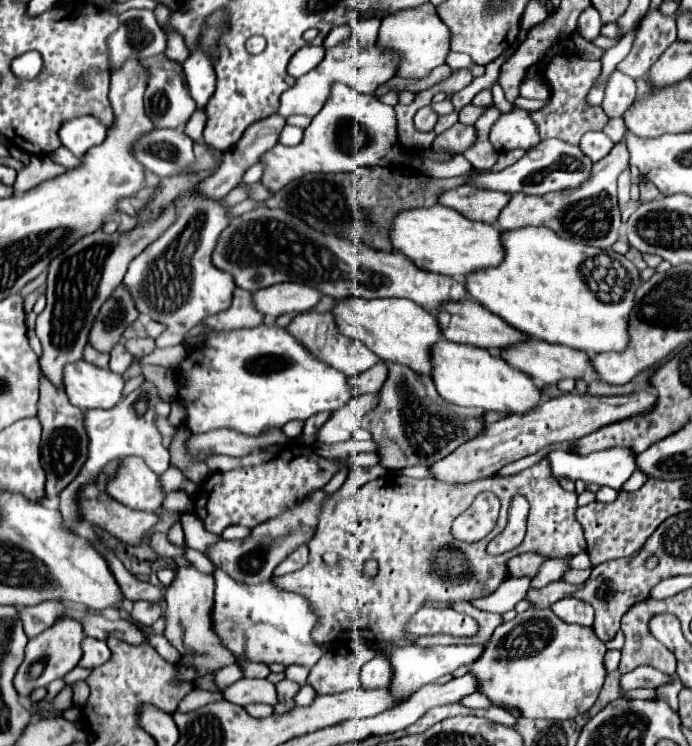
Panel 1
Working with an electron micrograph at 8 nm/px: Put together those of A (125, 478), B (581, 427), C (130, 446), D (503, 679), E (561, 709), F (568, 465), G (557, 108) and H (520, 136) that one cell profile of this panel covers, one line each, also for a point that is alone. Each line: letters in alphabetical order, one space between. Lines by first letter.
A
B
C
D E
F
G
H

